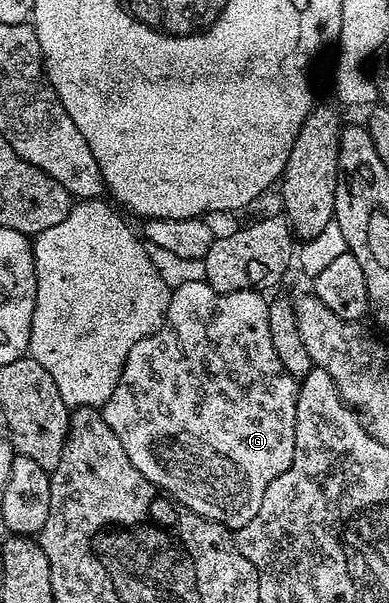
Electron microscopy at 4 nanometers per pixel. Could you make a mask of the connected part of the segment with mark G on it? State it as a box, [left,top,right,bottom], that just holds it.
[102,281,298,532]

